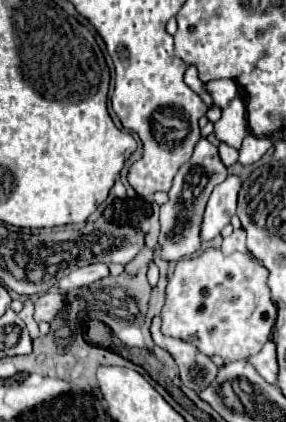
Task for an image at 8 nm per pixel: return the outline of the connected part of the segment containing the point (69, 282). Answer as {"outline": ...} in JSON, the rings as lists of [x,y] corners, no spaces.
{"outline":[[[90,264],[90,266],[84,266],[84,268],[78,268],[74,272],[70,272],[68,276],[64,276],[60,282],[58,282],[58,288],[64,290],[64,288],[80,288],[80,286],[88,286],[100,278],[108,276],[108,266],[106,264]]]}

